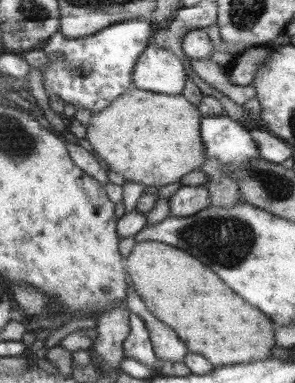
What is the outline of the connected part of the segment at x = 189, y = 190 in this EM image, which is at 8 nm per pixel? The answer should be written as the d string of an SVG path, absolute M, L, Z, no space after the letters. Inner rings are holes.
M182 186L170 196L170 213L172 217L188 217L202 212L210 206L210 189L206 186Z

